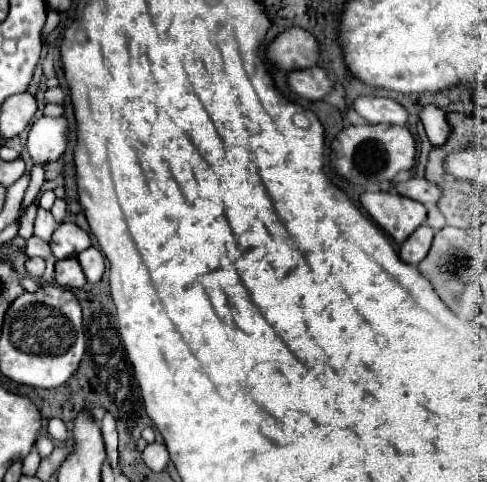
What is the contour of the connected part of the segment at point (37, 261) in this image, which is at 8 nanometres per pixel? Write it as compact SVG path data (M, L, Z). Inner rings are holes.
M30 257L26 261L26 271L32 275L32 277L40 277L44 273L44 259L42 257Z

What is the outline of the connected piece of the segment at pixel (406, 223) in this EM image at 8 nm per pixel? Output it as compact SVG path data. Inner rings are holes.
M366 191L360 195L360 203L398 245L426 221L426 207L398 193Z

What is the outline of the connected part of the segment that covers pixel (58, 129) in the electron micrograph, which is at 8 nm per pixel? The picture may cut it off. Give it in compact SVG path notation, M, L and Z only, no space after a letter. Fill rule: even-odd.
M40 117L28 135L28 153L34 165L48 165L58 161L66 149L68 121L64 117Z

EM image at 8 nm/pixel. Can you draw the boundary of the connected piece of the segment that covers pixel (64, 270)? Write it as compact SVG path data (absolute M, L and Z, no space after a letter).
M76 257L62 259L56 263L56 283L62 287L68 287L68 289L80 289L86 285L84 271Z

